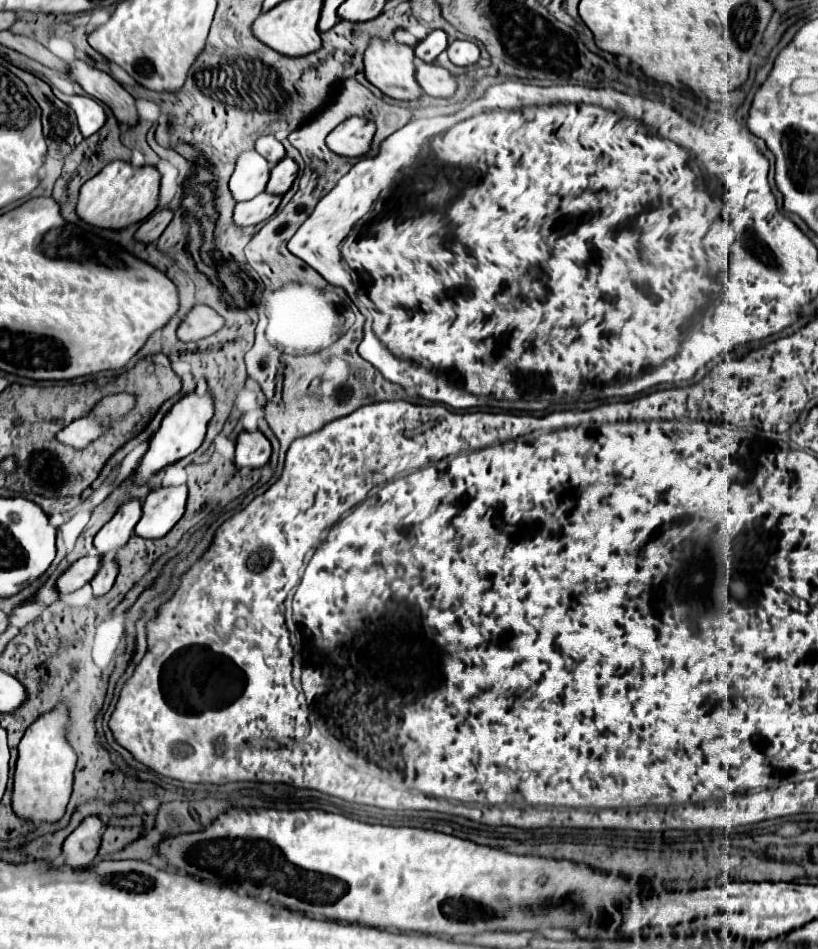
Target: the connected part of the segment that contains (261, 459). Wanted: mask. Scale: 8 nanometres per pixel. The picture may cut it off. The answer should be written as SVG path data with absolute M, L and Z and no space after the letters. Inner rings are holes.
M243 431L237 441L237 451L235 451L235 465L239 469L247 467L247 469L255 469L255 467L263 467L269 461L271 455L271 443L265 439L265 435L261 431Z

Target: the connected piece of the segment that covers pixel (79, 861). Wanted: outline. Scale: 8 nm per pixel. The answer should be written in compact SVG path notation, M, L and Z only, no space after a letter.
M87 817L63 843L65 865L73 869L89 867L99 849L99 829L103 821L97 817Z

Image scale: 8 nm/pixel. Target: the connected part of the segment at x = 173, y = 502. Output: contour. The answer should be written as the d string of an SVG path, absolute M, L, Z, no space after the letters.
M187 485L153 489L143 503L143 517L135 525L135 533L145 539L159 539L183 517L187 501Z

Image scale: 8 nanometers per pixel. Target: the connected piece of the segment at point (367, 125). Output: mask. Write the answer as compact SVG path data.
M349 117L327 135L325 145L341 157L361 157L369 151L373 135L375 125L371 121L363 117Z

